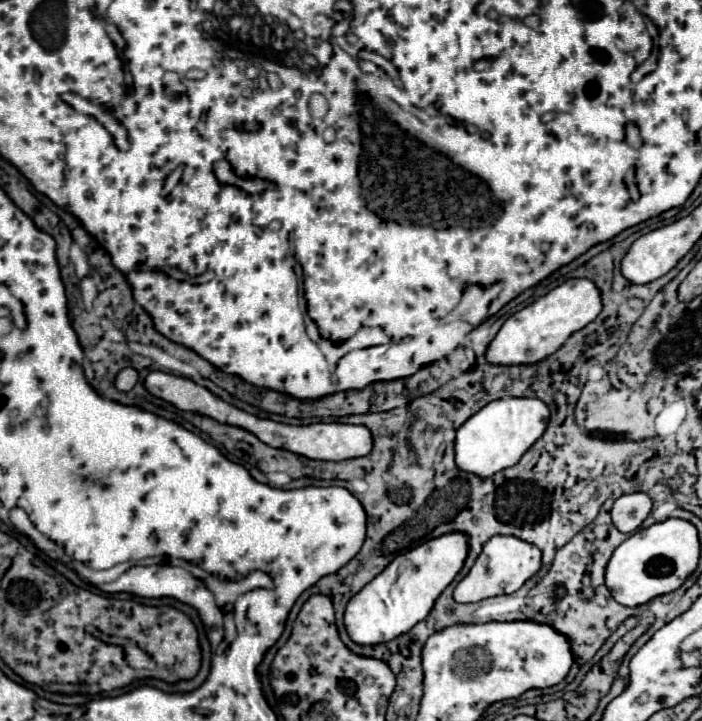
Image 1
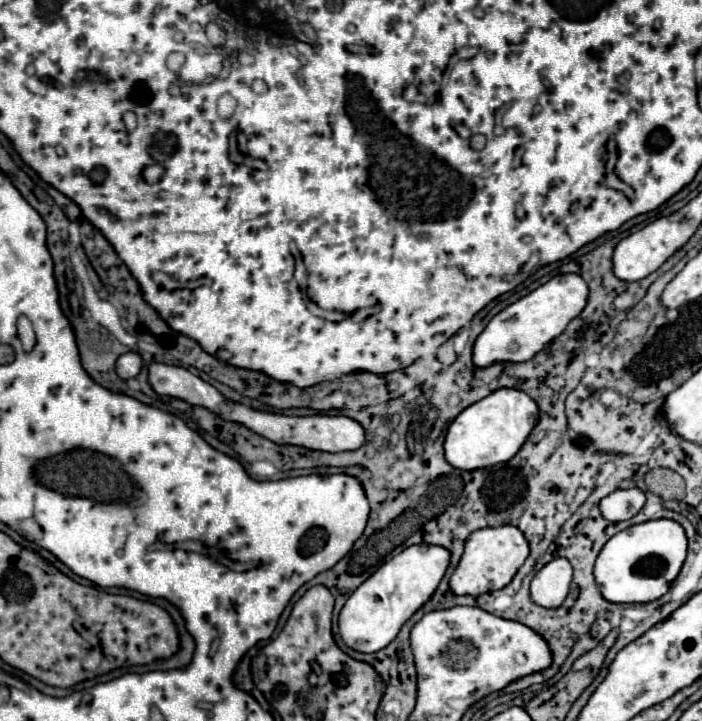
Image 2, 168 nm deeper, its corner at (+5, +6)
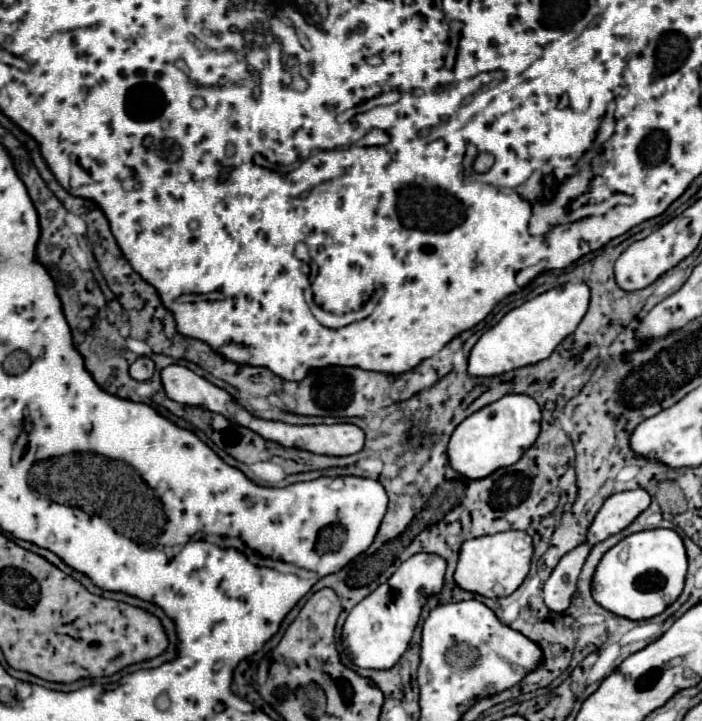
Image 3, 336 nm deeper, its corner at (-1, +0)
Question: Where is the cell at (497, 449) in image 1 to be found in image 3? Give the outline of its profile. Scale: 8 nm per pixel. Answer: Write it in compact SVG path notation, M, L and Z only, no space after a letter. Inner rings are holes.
M506 394L498 402L470 414L456 426L448 444L450 466L470 480L486 478L494 470L518 462L520 456L536 442L538 432L540 406L536 404L536 400L524 394Z

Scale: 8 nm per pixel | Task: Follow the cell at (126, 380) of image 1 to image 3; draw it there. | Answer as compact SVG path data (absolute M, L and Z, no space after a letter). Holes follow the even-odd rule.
M146 356L138 358L138 360L130 366L130 376L132 376L134 380L150 380L152 374L154 374L154 362L152 362L150 358L146 358Z

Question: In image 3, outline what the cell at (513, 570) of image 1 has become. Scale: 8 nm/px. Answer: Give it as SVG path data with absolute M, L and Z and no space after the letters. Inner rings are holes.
M522 530L498 532L492 536L480 536L466 540L460 548L460 560L454 572L454 580L460 588L486 596L500 598L510 596L526 578L532 560L532 538Z

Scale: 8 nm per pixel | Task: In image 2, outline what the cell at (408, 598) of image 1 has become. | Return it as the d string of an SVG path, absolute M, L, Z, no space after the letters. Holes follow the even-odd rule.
M416 544L402 550L398 556L382 564L368 580L364 580L346 600L338 616L342 640L358 652L378 652L388 646L402 624L434 594L446 568L450 564L450 550L436 544Z

